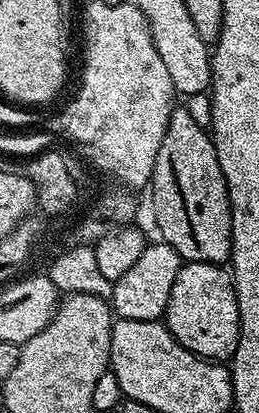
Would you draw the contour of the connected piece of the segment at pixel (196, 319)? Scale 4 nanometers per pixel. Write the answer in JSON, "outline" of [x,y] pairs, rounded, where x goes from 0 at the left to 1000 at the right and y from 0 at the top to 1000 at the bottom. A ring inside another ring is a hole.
{"outline":[[[710,634],[683,661],[683,680],[668,680],[668,709],[653,709],[637,787],[699,838],[780,869],[903,869],[923,833],[923,731],[896,659],[838,637]]]}

